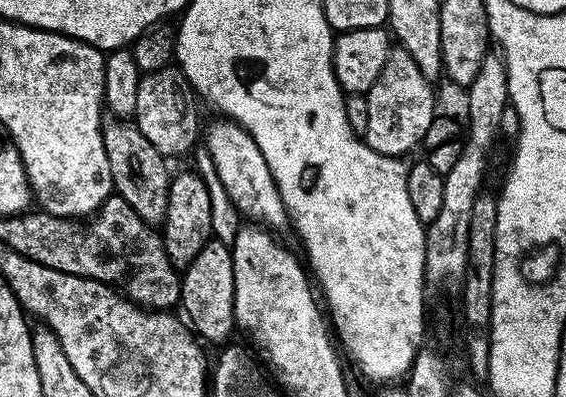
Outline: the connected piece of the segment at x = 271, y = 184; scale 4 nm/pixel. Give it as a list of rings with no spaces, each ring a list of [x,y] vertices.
[[[215,119],[211,126],[206,126],[207,153],[211,156],[211,165],[227,192],[227,197],[252,222],[272,231],[288,228],[287,208],[281,199],[281,191],[273,179],[273,171],[269,171],[269,163],[265,163],[265,155],[261,155],[261,147],[253,143],[253,135],[245,131],[236,121]]]

